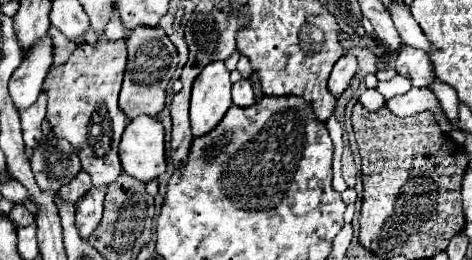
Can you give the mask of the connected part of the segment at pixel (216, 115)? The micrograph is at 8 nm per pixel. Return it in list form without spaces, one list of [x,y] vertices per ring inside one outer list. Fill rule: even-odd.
[[[223,61],[209,63],[193,81],[191,91],[191,131],[205,135],[233,105],[229,69]]]

